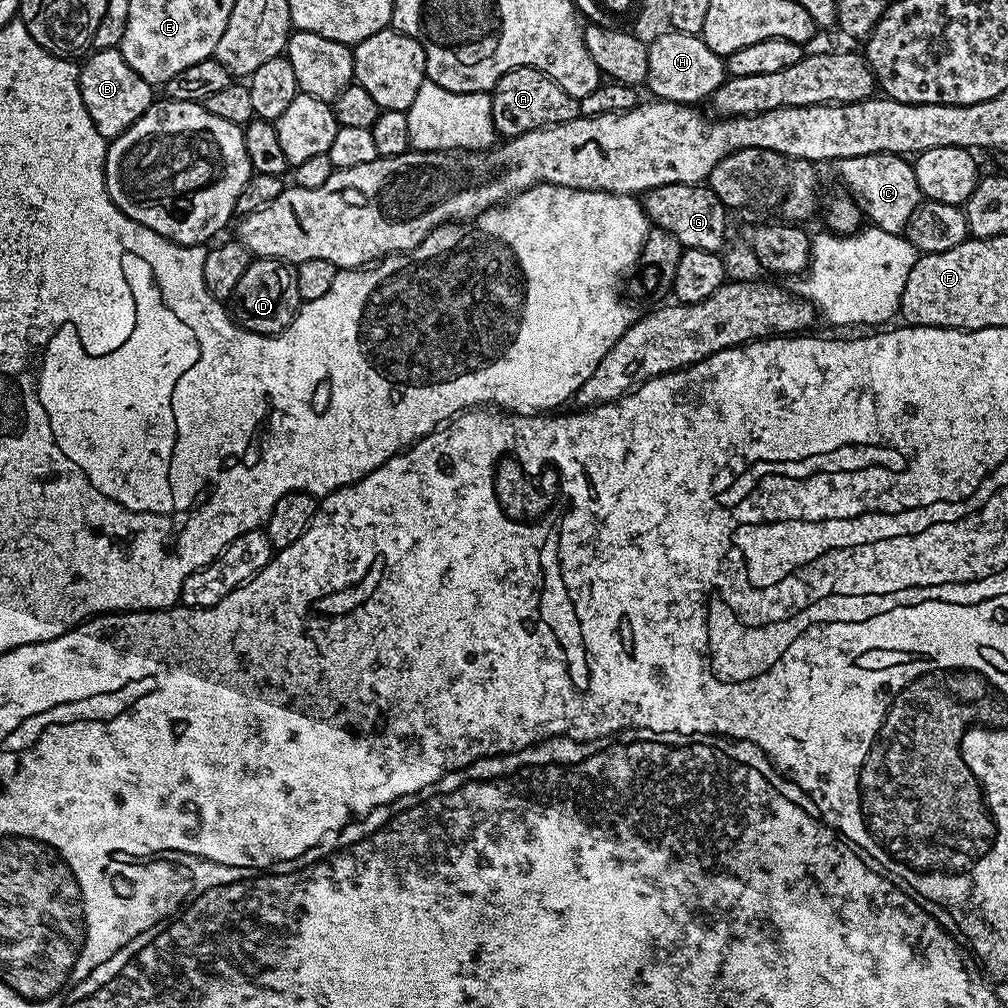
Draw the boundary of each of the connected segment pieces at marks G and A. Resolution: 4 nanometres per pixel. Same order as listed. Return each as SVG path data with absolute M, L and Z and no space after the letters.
M671 184L651 188L642 196L644 215L655 227L666 230L678 238L681 249L697 248L720 252L723 249L724 235L728 224L724 221L726 209L716 200L715 194L707 187L698 184Z
M515 68L507 72L490 93L492 97L492 125L501 137L511 138L577 120L580 101L575 100L554 78L537 68Z

